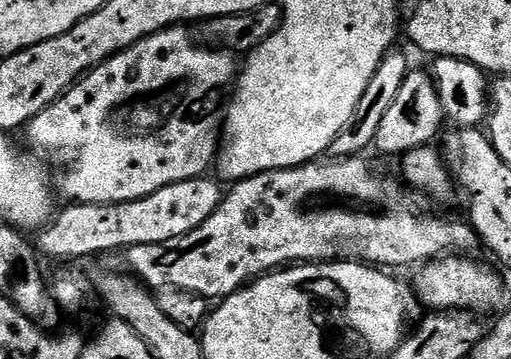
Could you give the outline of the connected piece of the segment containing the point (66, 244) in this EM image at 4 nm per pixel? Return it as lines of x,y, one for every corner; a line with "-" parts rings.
201,176
166,184
158,192
150,192
142,200
130,200
122,204
65,205
65,210
55,215
47,226
39,231
38,250
48,258
92,258
95,254
108,254
111,250
126,252
131,246
162,244
194,232
220,207
225,191
212,176

